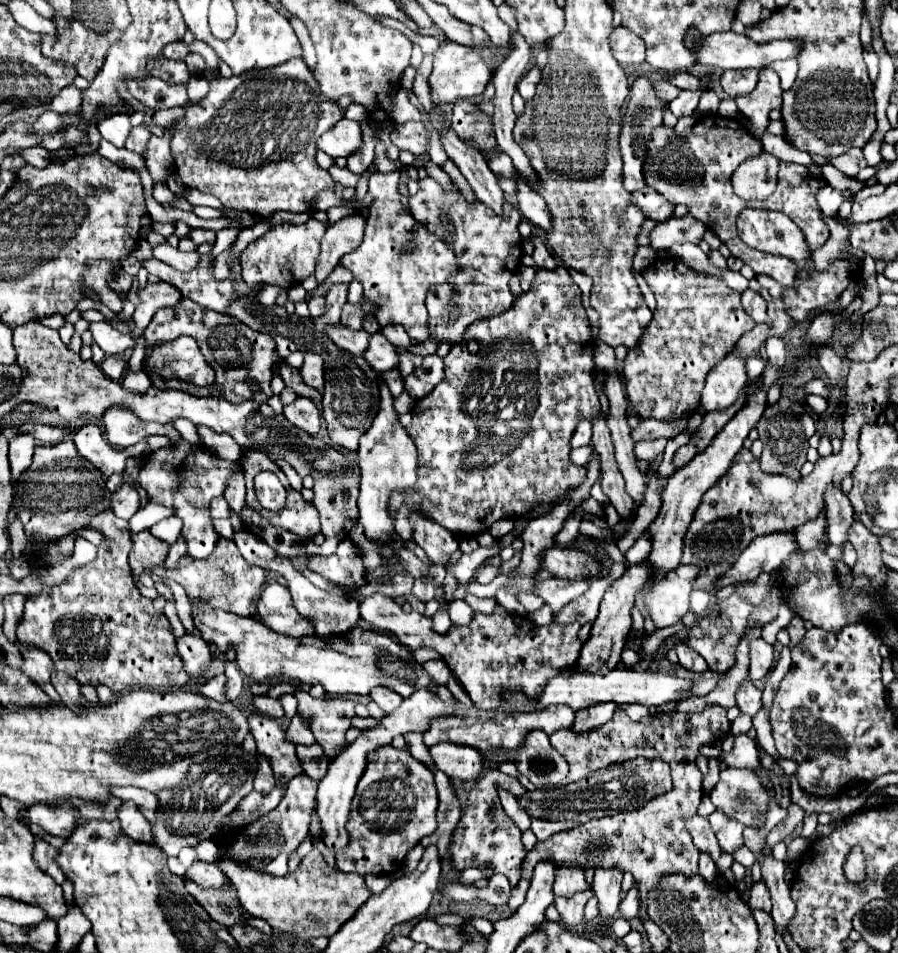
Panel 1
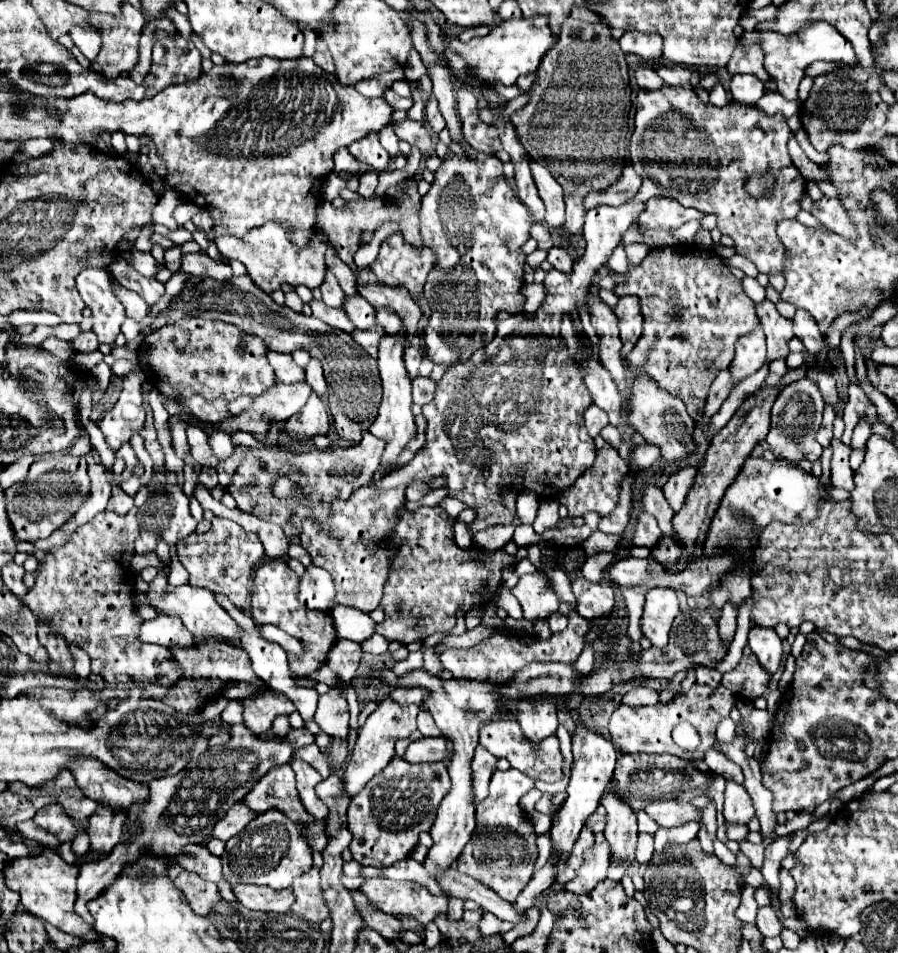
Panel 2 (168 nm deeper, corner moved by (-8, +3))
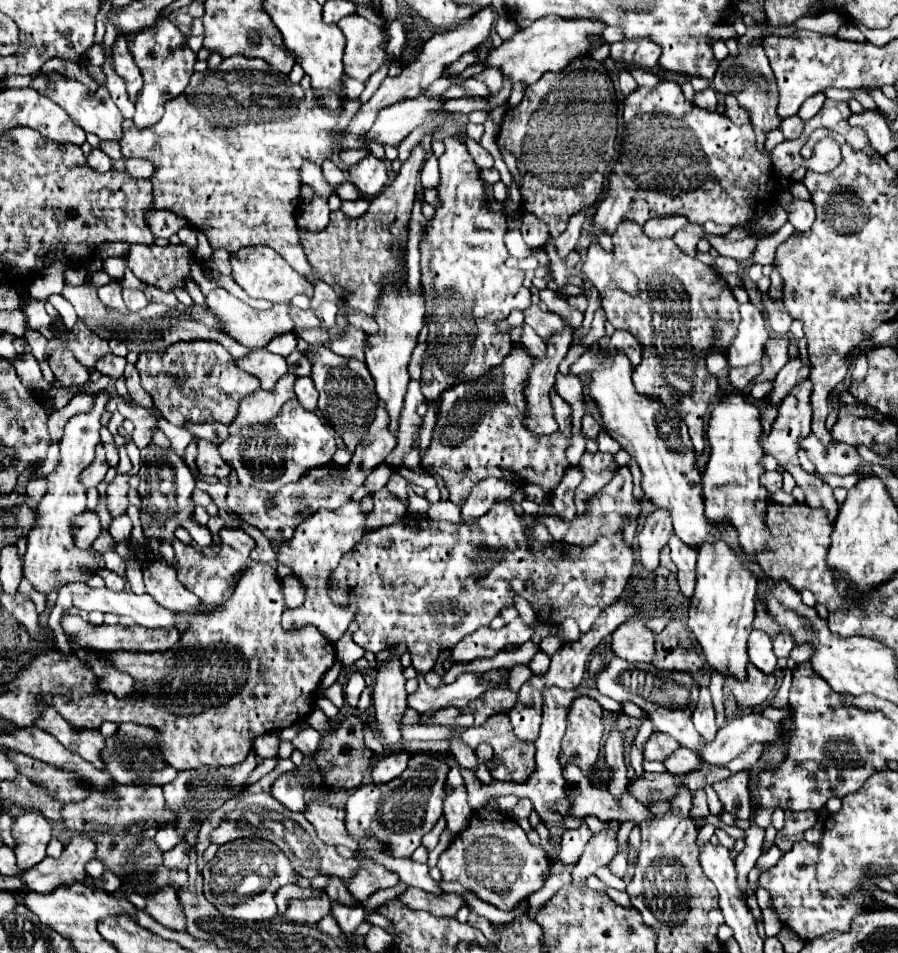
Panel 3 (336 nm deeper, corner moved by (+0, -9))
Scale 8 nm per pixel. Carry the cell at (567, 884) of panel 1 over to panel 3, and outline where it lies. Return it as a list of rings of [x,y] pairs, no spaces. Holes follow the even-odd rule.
[[[581,823],[577,829],[569,829],[563,833],[563,841],[561,841],[561,863],[563,865],[573,865],[577,863],[577,859],[581,857],[581,851],[585,849],[585,843],[591,839],[591,831],[587,827],[587,823]]]

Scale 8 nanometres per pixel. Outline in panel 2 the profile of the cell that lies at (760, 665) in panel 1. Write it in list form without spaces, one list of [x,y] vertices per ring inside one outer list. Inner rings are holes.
[[[753,627],[749,631],[749,647],[755,653],[759,665],[773,675],[781,665],[781,639],[773,629]]]

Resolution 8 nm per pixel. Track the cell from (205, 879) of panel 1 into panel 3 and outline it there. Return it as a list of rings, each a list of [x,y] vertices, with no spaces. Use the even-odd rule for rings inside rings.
[[[327,895],[319,899],[293,899],[285,911],[285,919],[291,923],[319,923],[331,913],[331,901]]]

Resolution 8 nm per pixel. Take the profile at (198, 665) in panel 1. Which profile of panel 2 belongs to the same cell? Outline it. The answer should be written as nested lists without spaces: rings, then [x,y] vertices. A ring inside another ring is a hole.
[[[161,615],[157,619],[145,621],[139,631],[139,639],[145,643],[157,643],[163,647],[195,647],[195,637],[187,627],[183,627],[181,619],[173,619],[169,615]]]

